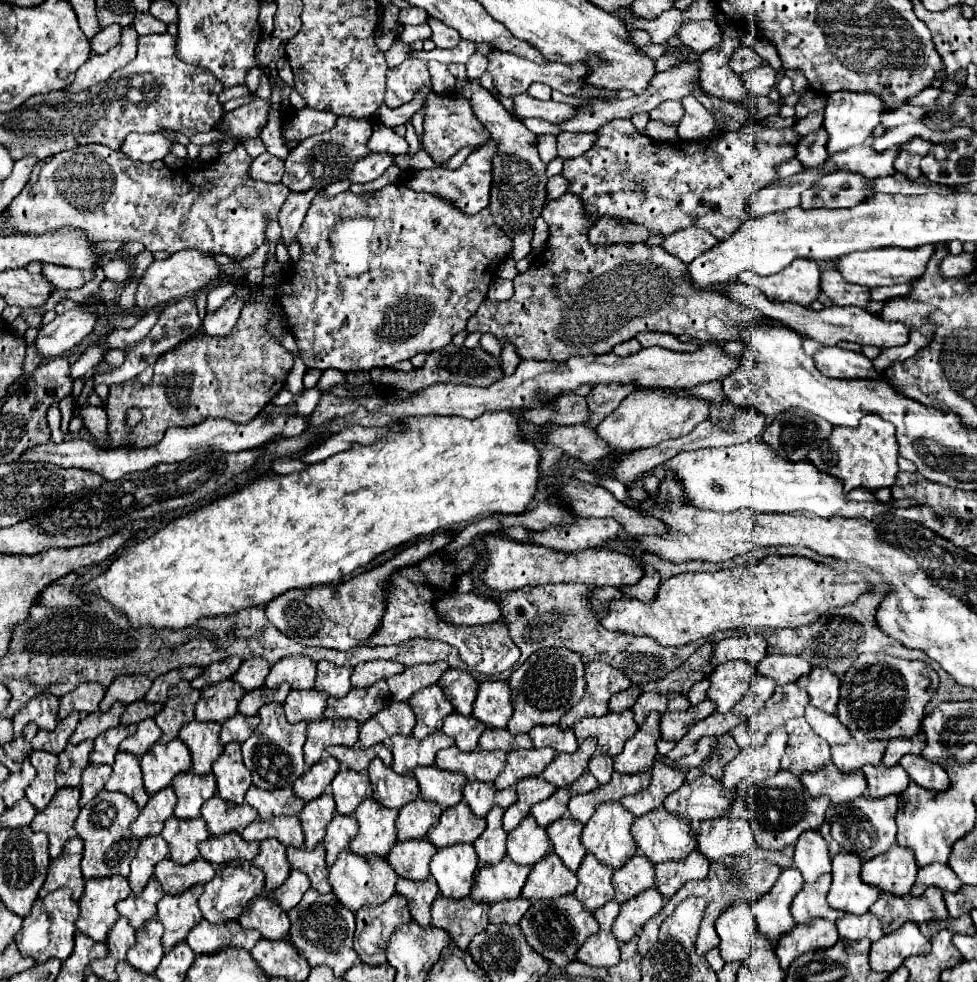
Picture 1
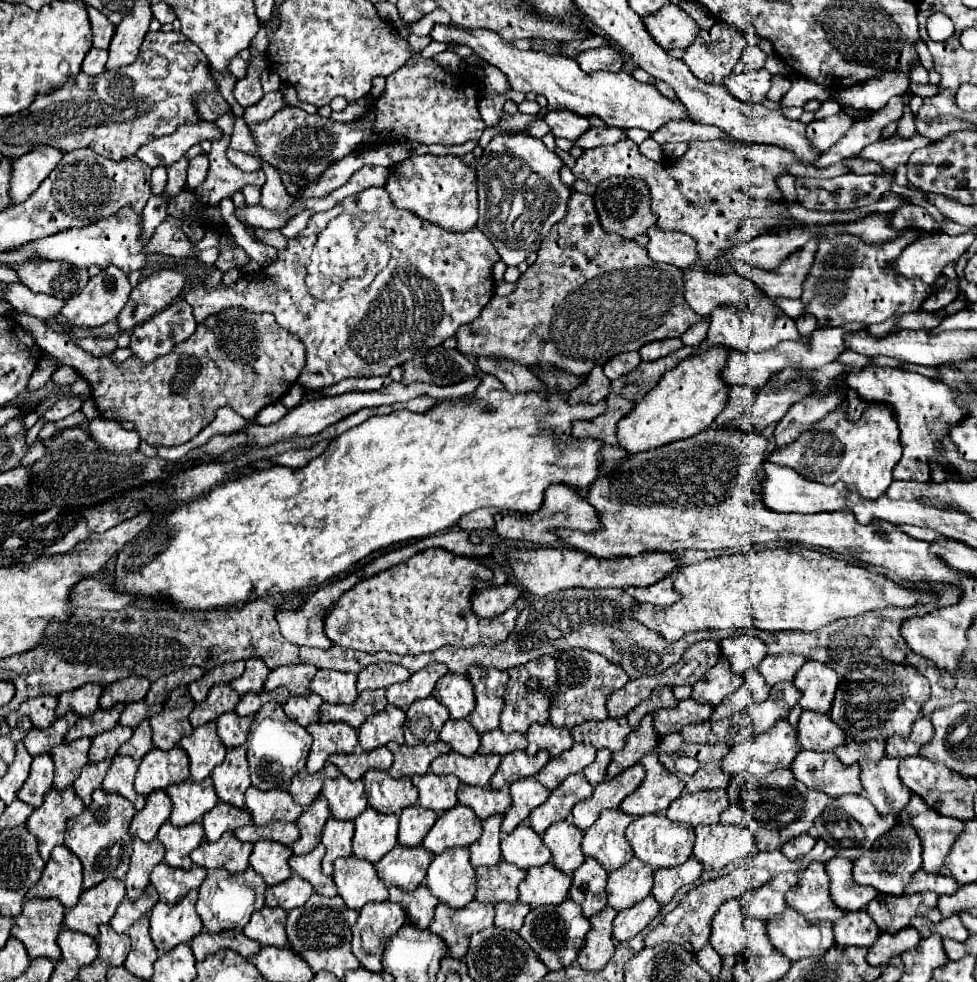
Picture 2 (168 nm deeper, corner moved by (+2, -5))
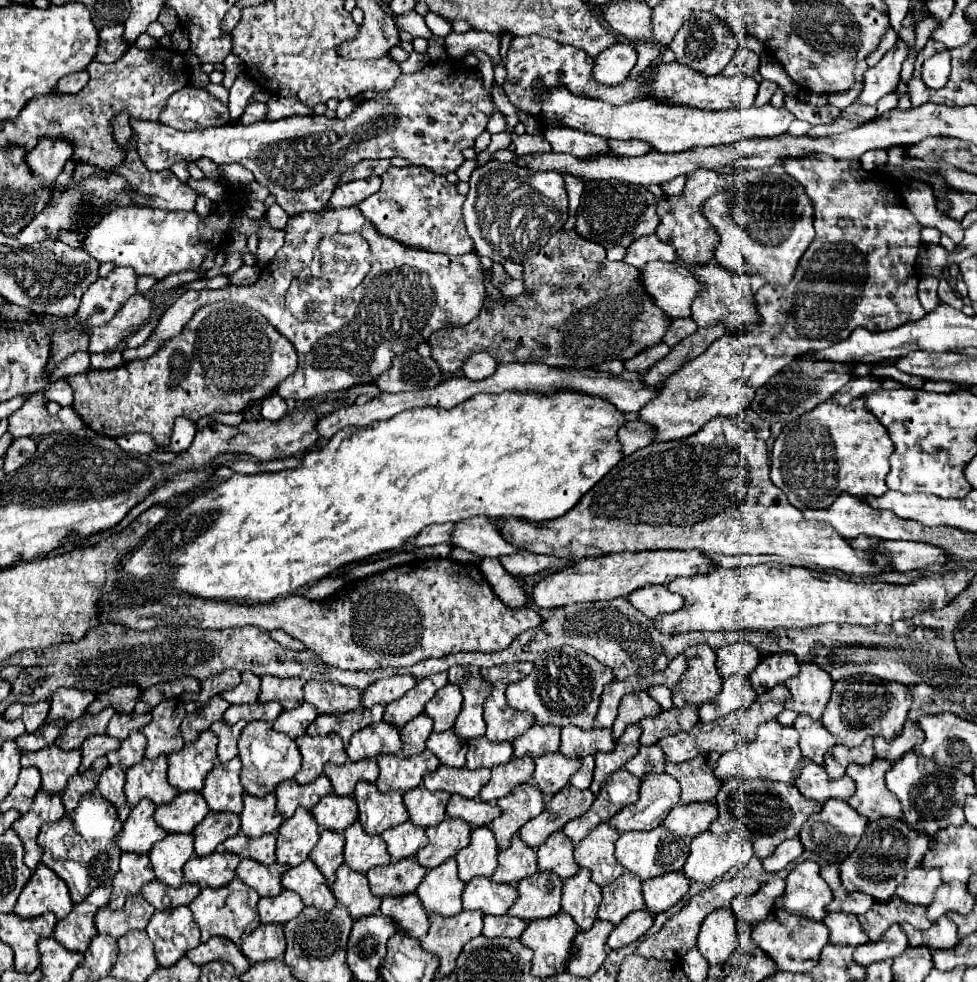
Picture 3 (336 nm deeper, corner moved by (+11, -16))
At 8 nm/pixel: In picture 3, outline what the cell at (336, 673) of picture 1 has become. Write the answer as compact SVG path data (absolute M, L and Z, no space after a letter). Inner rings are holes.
M307 682L305 702L313 704L319 714L349 712L361 708L361 690L337 682Z

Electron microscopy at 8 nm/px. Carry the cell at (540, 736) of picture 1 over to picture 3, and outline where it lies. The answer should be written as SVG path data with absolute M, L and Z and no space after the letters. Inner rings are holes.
M533 724L527 732L517 736L517 740L513 740L515 756L521 758L523 754L531 754L533 758L537 758L547 752L557 752L559 750L559 736L561 736L561 730L555 726Z

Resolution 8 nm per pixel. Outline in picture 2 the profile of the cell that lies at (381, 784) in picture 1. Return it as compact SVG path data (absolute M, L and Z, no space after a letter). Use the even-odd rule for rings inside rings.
M368 769L362 781L366 787L368 805L380 813L398 815L404 807L412 807L418 803L418 793L410 777L394 779L390 777L390 773Z

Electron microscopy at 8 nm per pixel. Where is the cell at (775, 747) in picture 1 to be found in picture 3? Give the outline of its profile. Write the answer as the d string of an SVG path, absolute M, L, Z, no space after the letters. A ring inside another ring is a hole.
M769 720L759 726L757 738L753 742L737 744L733 750L721 754L721 758L717 760L715 776L719 780L731 776L743 776L743 778L767 778L785 784L795 784L799 762L801 762L801 750L799 750L797 730L793 730L791 726L781 726L777 720Z

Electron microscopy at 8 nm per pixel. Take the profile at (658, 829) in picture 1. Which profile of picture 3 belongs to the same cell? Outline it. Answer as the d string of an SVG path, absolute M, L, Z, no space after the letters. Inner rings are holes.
M657 826L649 832L623 832L619 840L615 842L615 858L619 864L623 864L629 872L639 876L641 880L649 880L655 876L661 876L665 872L677 872L683 870L683 864L689 856L689 846L685 840L673 832L669 832L665 826Z

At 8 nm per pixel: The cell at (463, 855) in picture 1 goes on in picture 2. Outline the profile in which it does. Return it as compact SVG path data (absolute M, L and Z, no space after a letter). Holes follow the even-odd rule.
M448 849L430 863L426 875L428 889L446 905L458 909L474 899L476 873L470 865L468 849Z

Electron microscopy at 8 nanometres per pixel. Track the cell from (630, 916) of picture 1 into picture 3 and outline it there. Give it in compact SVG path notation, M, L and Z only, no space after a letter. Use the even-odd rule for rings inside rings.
M637 910L613 928L607 944L609 944L609 948L619 950L619 948L639 940L641 936L645 936L651 926L653 926L653 914L649 910Z

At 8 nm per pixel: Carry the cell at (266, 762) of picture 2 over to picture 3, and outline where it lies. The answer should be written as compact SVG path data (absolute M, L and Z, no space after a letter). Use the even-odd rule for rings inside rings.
M257 720L249 722L239 738L239 758L243 762L241 770L241 786L251 796L265 796L277 788L279 782L293 778L301 770L301 754L289 736L275 732L269 722Z

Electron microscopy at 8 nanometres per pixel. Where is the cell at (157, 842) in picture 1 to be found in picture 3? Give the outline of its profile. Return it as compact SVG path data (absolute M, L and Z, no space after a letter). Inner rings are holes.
M121 854L121 870L113 878L113 894L109 900L111 910L119 910L125 904L127 894L139 894L141 888L155 878L153 866L147 854Z

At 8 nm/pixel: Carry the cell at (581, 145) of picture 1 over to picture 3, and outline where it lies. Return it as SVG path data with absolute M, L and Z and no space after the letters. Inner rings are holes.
M609 140L611 152L619 156L643 156L653 150L653 146L645 144L645 140Z

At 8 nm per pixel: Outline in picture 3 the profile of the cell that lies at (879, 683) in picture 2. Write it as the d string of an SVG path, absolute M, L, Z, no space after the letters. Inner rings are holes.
M857 674L833 684L833 696L825 706L821 722L837 738L837 742L845 746L859 746L869 736L883 736L885 740L893 740L901 734L909 706L911 694L907 686L899 682L887 682L871 674Z

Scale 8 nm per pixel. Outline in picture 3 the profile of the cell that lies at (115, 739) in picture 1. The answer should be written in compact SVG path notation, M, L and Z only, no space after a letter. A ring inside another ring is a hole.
M97 734L97 736L89 736L85 740L85 744L81 744L81 754L83 754L83 762L81 762L81 768L79 772L83 774L99 756L105 756L107 752L111 750L117 750L119 748L119 740L117 738L111 738L109 734Z

